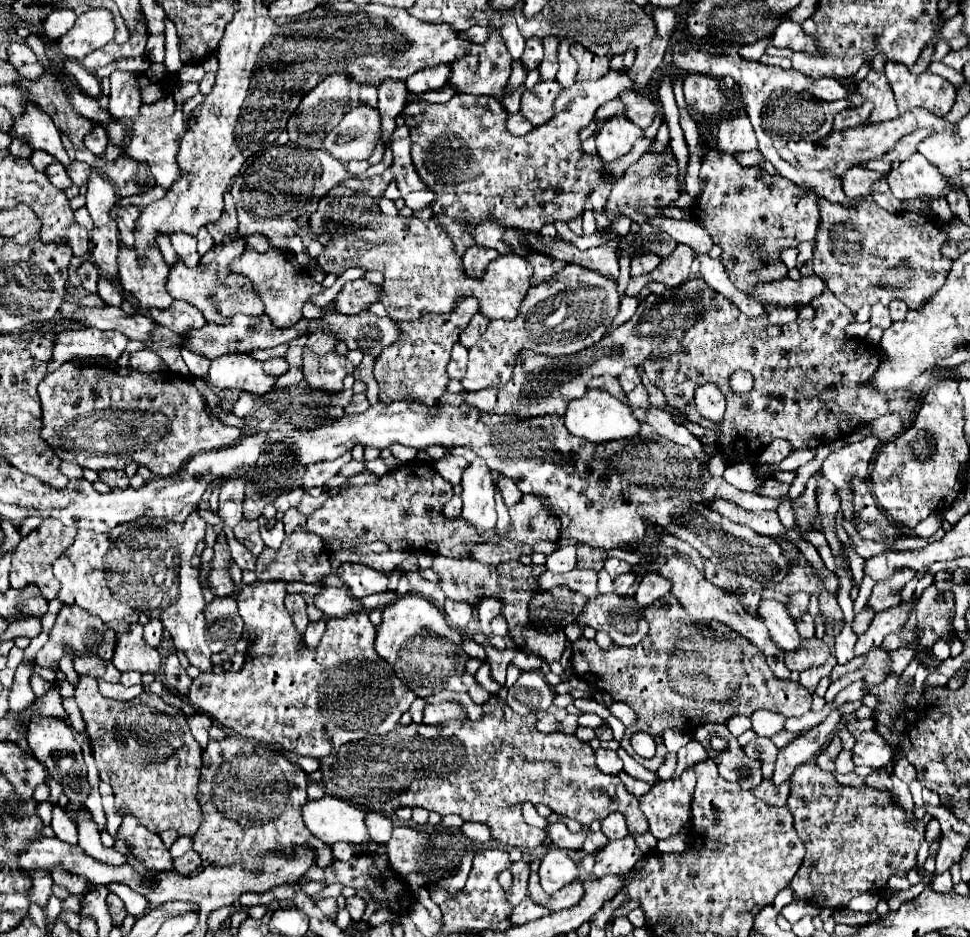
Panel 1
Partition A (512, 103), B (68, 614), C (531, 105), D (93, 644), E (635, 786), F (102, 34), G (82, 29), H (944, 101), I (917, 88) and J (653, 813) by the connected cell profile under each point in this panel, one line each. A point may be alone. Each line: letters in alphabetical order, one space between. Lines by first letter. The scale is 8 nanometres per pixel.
A
B D
C
E
F G
H I
J

